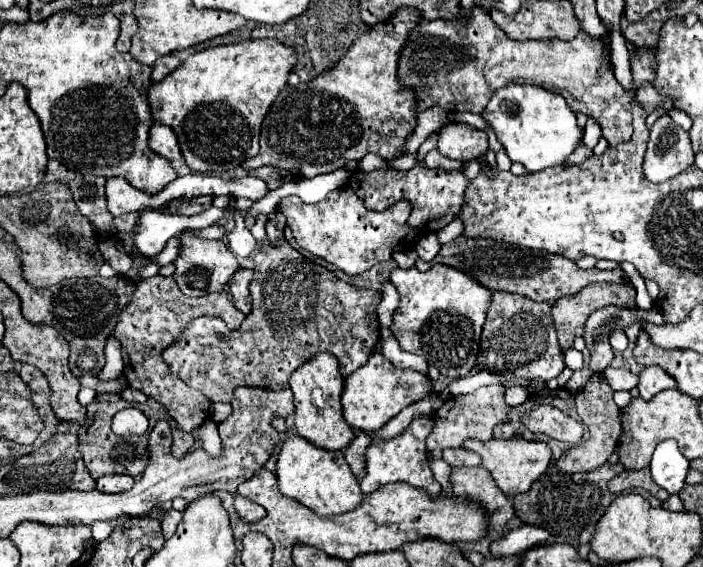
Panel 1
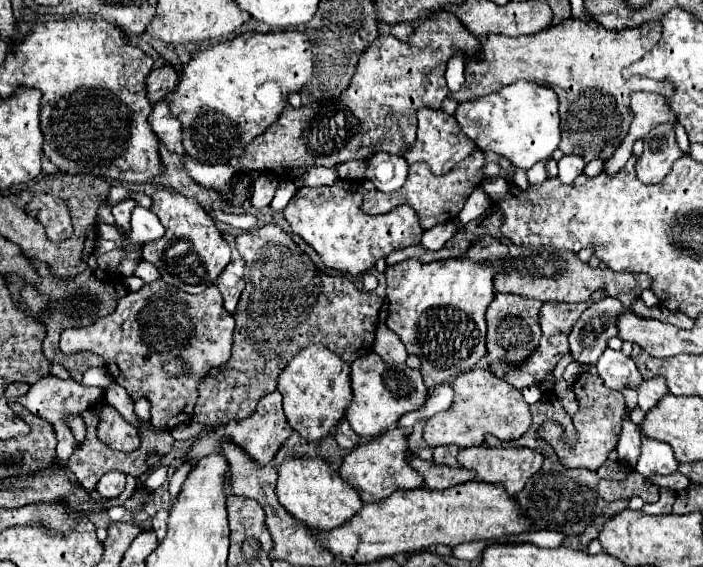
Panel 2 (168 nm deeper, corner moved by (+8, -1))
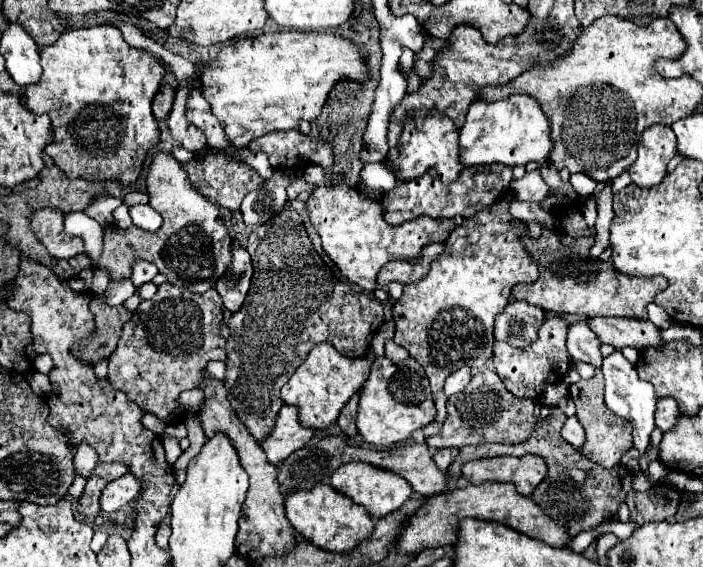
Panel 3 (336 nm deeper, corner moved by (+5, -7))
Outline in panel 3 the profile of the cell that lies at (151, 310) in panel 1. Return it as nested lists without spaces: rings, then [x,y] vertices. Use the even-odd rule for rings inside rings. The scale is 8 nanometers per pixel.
[[[164,282],[152,300],[144,300],[138,310],[132,314],[130,322],[126,322],[122,330],[122,338],[110,356],[108,364],[108,380],[116,390],[128,394],[142,410],[156,414],[168,424],[178,422],[182,416],[182,408],[176,404],[176,398],[184,390],[192,390],[202,380],[202,370],[208,360],[226,360],[226,338],[228,330],[228,312],[222,306],[222,298],[214,288],[204,294],[186,292],[186,288],[178,288],[170,282]]]

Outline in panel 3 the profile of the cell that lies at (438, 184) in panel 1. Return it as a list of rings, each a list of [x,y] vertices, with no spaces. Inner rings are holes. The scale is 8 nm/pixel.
[[[490,164],[490,166],[478,166],[478,168],[464,168],[452,184],[440,182],[438,174],[434,170],[428,170],[424,176],[404,182],[396,186],[392,192],[384,194],[384,216],[386,222],[396,226],[404,224],[406,220],[414,220],[418,216],[432,216],[432,218],[472,218],[482,208],[494,204],[500,194],[510,190],[510,182],[514,180],[512,168],[506,164]]]

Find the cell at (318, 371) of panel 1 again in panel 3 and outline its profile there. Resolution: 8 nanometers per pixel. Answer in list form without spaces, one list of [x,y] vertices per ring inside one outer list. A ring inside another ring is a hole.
[[[322,342],[316,344],[306,360],[296,368],[296,372],[290,376],[290,380],[280,390],[280,398],[284,404],[298,406],[300,410],[300,422],[310,428],[328,428],[336,422],[340,410],[346,406],[346,402],[352,398],[358,388],[362,388],[364,380],[368,378],[370,362],[364,358],[346,358],[342,356],[334,346]]]

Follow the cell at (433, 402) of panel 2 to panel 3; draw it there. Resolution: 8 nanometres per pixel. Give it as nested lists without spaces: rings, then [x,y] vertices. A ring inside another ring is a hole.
[[[460,368],[456,372],[452,372],[448,378],[446,378],[446,384],[444,384],[444,390],[446,394],[456,394],[456,392],[462,392],[462,388],[466,388],[466,384],[470,382],[472,374],[470,374],[470,368]]]

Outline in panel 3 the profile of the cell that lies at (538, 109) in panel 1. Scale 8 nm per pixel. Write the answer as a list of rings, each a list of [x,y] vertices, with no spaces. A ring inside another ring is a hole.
[[[516,94],[500,102],[474,102],[468,110],[466,124],[460,130],[460,162],[464,166],[526,166],[528,162],[544,164],[548,162],[550,150],[550,122],[538,102],[526,94]]]

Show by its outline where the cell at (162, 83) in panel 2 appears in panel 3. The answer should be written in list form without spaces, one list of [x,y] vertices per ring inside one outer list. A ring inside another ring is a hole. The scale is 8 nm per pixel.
[[[162,84],[162,88],[158,90],[158,94],[154,96],[154,102],[152,102],[152,114],[156,120],[162,120],[170,114],[172,100],[174,100],[174,90],[168,84]]]

